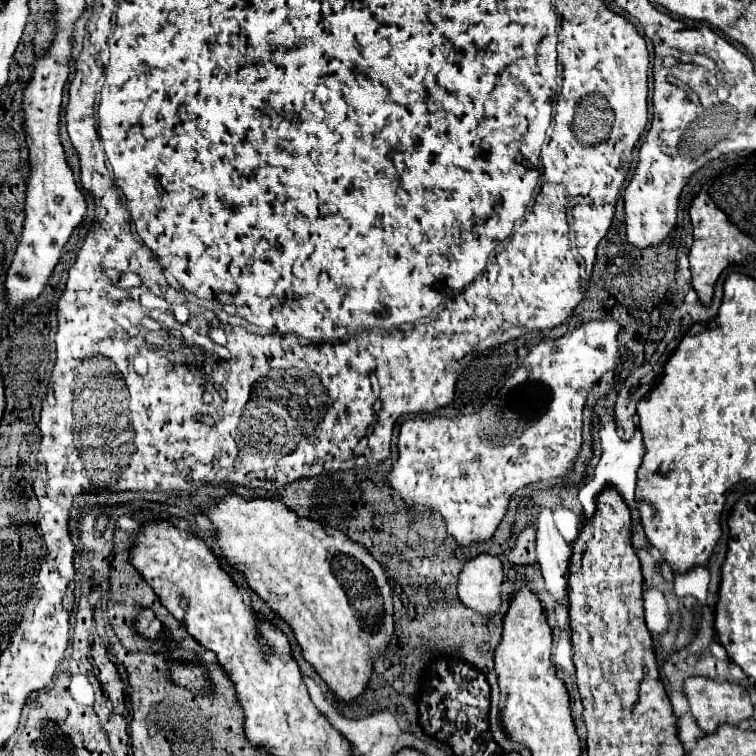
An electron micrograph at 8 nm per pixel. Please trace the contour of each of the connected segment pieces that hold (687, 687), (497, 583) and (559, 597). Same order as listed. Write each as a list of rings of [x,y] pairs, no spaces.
[[[690,677],[684,681],[684,693],[690,703],[690,713],[704,733],[716,733],[718,725],[722,725],[722,723],[738,725],[738,723],[750,719],[754,713],[754,703],[750,699],[750,691],[738,683],[714,681],[714,679],[706,679],[706,677]]]
[[[478,555],[468,561],[458,579],[460,601],[486,615],[494,617],[500,609],[500,587],[504,583],[502,561],[492,555]]]
[[[540,509],[536,521],[536,555],[546,581],[546,591],[562,605],[568,607],[568,569],[572,547],[564,541],[554,525],[552,511]]]

